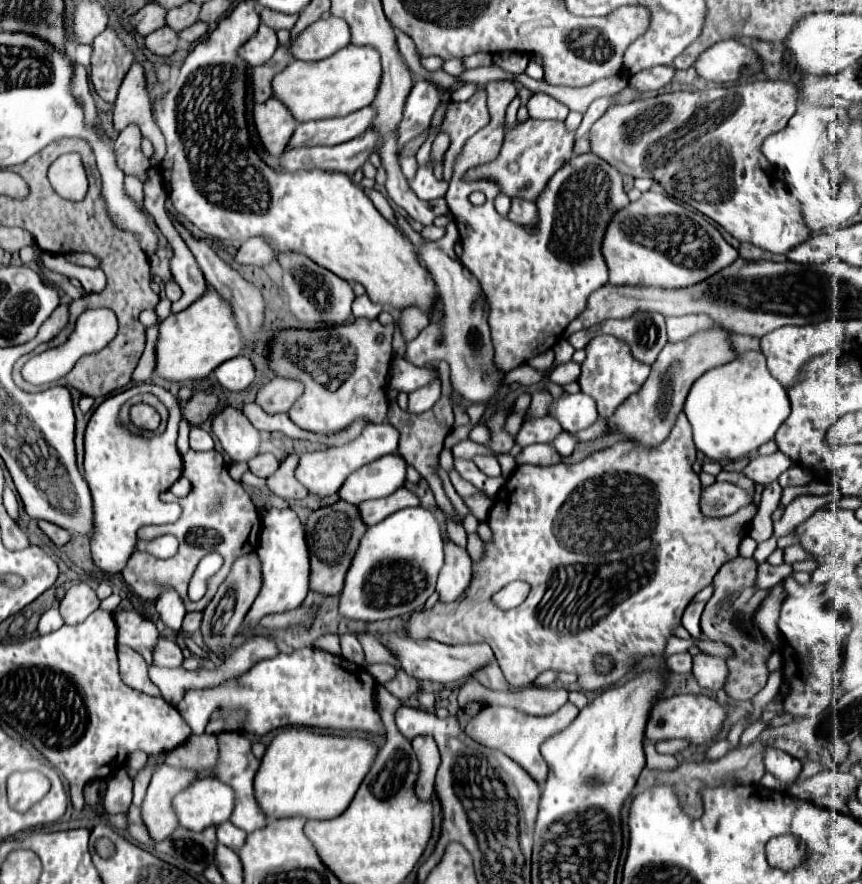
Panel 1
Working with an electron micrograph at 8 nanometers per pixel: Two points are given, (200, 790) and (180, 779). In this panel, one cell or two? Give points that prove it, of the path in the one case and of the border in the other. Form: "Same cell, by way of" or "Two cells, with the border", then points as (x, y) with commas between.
Two cells, with the border (180, 826), (178, 815), (176, 814), (173, 804), (174, 798), (178, 794), (182, 794), (183, 791), (186, 791), (187, 787), (190, 787), (200, 776)

